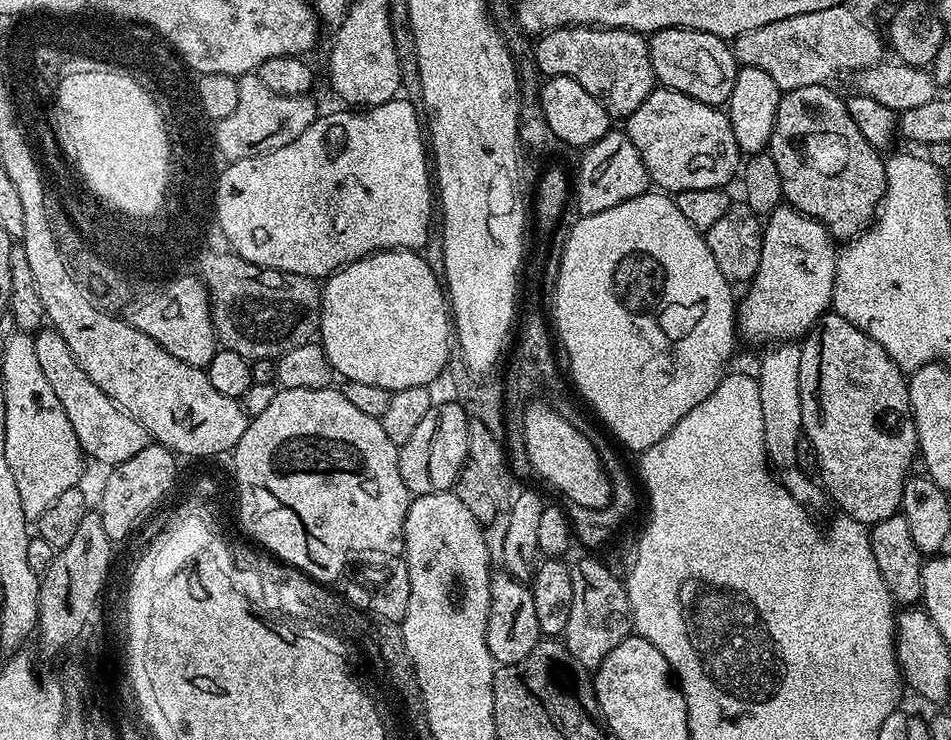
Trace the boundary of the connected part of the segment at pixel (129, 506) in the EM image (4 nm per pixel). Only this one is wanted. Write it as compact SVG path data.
M150 442L134 458L115 465L104 480L104 489L100 492L100 521L108 531L113 542L124 540L152 511L156 503L167 494L176 480L176 460L172 449L162 444Z

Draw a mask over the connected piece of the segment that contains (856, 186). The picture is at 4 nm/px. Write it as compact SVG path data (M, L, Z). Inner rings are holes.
M813 86L801 88L798 94L781 95L774 134L770 138L767 151L772 153L774 162L778 165L784 200L804 216L823 224L837 241L847 242L853 236L859 236L876 218L886 190L886 160L878 149L870 146L866 138L862 138L862 130L858 130L852 116L844 114L840 120L836 111L839 108L841 111L841 101L840 104L836 100L829 102L828 108L832 111L829 116L804 116L804 100L816 100L820 92L819 87Z

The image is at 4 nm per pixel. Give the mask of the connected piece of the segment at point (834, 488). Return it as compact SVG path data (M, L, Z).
M829 310L803 337L798 382L802 398L803 435L812 444L818 480L827 499L831 503L833 500L843 515L865 526L897 515L904 483L913 471L912 459L915 461L918 456L916 427L905 373L888 357L886 350L874 342L874 338L862 334L858 326Z

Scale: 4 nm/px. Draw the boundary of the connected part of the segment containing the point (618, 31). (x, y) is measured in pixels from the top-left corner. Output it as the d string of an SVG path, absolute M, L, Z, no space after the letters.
M577 26L545 32L535 41L535 44L534 61L539 68L541 77L565 76L566 78L574 78L574 82L578 82L578 86L582 86L582 90L589 92L613 117L627 118L631 112L638 110L638 106L642 106L642 102L646 102L646 98L653 90L654 77L648 53L648 42L641 33L631 32L625 28Z

